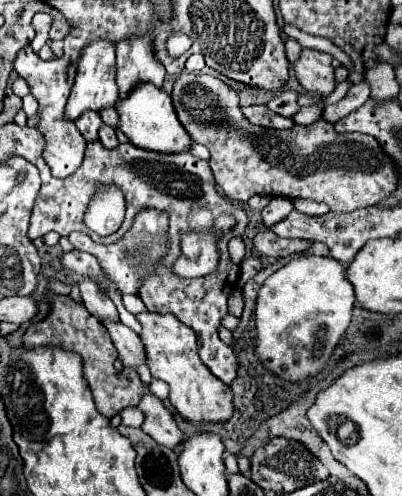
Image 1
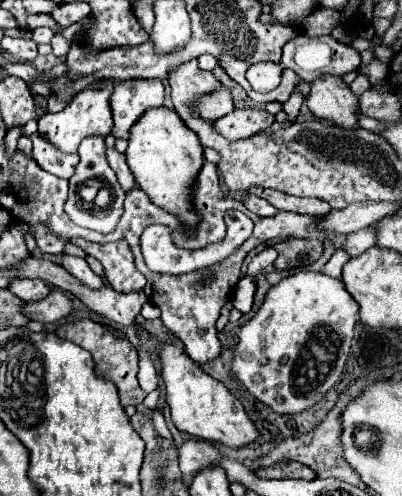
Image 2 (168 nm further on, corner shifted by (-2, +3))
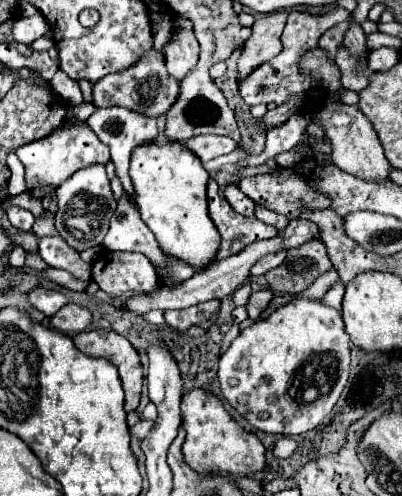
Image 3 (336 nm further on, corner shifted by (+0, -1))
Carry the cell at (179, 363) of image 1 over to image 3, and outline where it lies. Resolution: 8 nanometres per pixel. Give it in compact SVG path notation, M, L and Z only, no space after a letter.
M193 388L181 398L181 418L185 430L183 454L189 460L189 466L207 476L211 472L223 474L239 474L247 476L265 466L265 448L253 432L247 432L223 406L223 402L207 390Z

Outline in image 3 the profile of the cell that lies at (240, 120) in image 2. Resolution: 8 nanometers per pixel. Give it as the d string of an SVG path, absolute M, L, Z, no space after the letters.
M199 134L189 140L185 140L185 146L191 148L201 162L207 162L211 158L217 158L221 154L229 154L237 148L237 142L229 136L219 136L219 134Z

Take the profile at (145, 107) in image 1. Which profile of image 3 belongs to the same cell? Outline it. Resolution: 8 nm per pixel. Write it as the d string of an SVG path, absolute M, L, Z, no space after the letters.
M147 142L133 150L129 168L135 202L139 204L143 222L155 234L161 250L173 254L197 268L205 268L213 262L213 252L217 252L219 236L215 224L207 214L207 180L209 174L201 160L185 148L183 142Z

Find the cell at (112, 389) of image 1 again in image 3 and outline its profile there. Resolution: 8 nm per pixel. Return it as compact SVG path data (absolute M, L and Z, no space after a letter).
M85 330L73 336L73 344L83 354L91 358L105 358L117 366L125 390L125 410L135 410L139 406L143 370L139 354L129 340L113 330Z

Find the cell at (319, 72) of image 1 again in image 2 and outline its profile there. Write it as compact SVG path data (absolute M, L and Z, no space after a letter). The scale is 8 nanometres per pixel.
M337 76L311 82L307 106L315 118L327 120L339 128L359 128L359 98Z

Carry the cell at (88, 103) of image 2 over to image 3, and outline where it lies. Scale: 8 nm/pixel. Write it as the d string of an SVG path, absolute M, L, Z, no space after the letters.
M65 122L59 128L55 128L45 138L33 140L29 144L23 144L17 148L17 156L25 166L25 178L27 188L33 190L37 184L53 184L59 186L65 178L69 178L73 172L89 166L89 164L107 164L109 160L109 146L103 144L97 134L89 128L87 122Z

